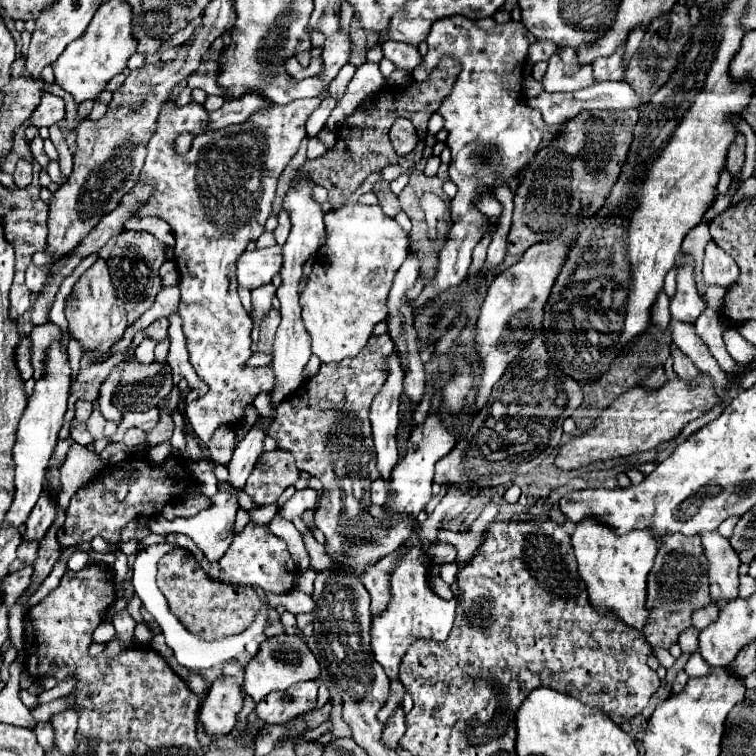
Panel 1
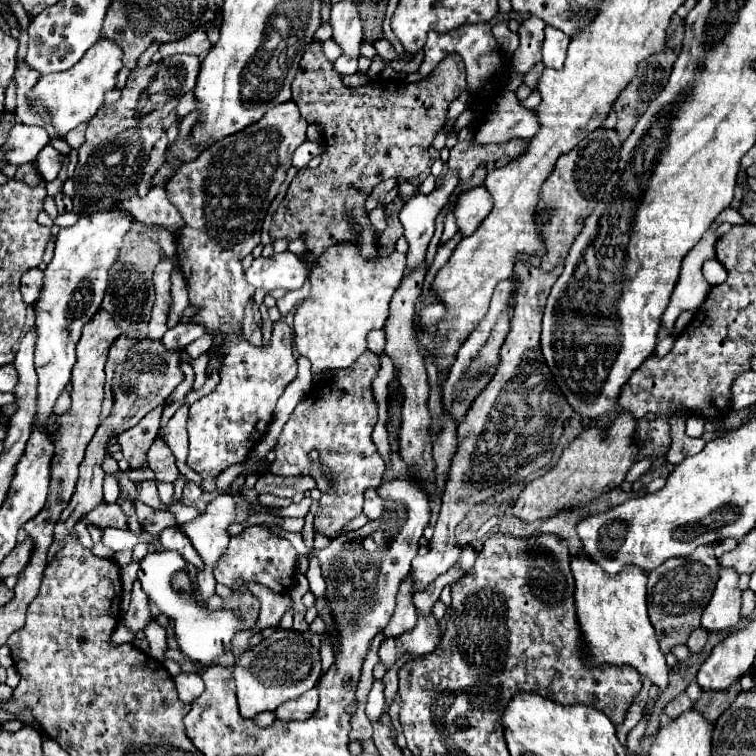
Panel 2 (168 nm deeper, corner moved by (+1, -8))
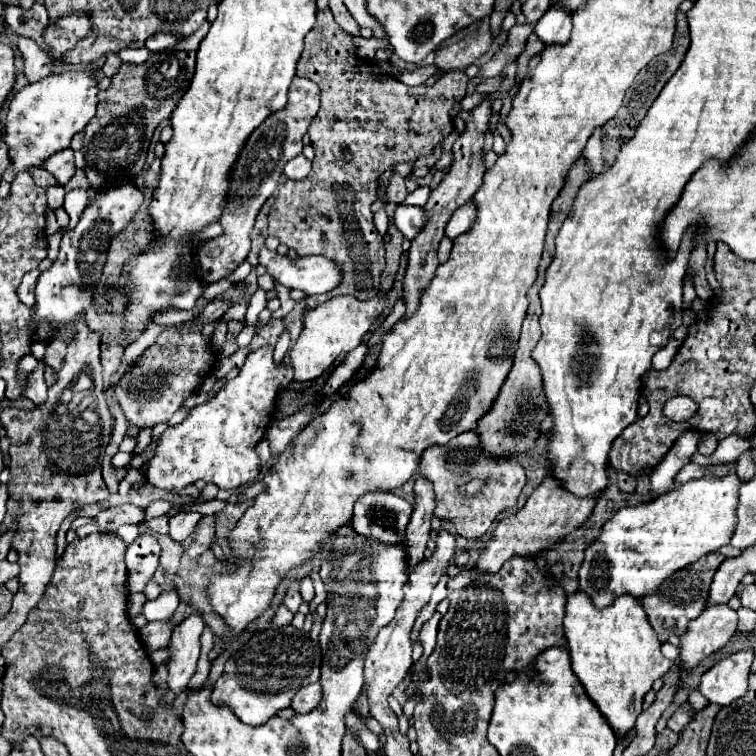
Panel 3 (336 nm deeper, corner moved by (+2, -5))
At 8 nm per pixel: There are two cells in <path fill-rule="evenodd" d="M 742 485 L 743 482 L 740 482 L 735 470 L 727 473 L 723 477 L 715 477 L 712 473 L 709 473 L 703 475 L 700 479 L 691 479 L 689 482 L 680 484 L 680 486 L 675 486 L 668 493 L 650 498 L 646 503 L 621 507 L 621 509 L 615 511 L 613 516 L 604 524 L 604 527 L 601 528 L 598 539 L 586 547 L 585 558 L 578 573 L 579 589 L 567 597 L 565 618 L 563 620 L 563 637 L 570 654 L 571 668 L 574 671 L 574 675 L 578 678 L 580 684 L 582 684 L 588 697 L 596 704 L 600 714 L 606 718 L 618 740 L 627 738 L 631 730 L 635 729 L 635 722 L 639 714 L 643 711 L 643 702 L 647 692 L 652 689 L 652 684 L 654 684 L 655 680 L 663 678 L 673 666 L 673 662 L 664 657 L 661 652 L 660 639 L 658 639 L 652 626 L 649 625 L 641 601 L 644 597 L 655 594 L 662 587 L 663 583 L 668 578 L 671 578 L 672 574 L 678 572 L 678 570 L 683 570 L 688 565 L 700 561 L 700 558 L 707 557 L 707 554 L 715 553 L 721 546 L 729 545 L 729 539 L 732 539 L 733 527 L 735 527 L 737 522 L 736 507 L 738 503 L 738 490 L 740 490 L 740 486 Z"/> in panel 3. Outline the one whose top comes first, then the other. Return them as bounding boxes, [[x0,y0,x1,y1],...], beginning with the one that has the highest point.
[[578,470,742,610],[563,589,673,740]]

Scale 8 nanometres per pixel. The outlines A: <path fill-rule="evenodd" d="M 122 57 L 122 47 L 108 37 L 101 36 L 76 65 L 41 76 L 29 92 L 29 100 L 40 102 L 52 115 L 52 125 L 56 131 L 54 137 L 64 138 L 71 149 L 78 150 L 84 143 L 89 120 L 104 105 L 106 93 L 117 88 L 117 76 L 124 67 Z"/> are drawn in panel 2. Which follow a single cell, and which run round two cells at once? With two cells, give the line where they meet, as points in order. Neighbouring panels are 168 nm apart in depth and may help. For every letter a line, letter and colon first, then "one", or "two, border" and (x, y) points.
A: two, border (87, 123), (80, 122), (65, 137)

